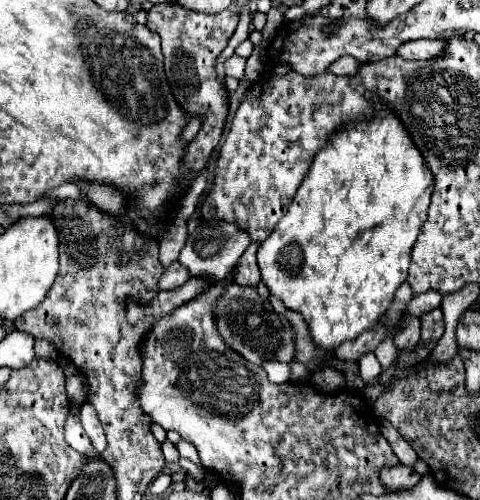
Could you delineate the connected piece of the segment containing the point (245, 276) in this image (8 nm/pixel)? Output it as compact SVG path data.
M250 243L244 255L240 257L236 269L234 269L234 281L240 285L258 285L260 281L260 271L256 265L256 249L258 243Z

